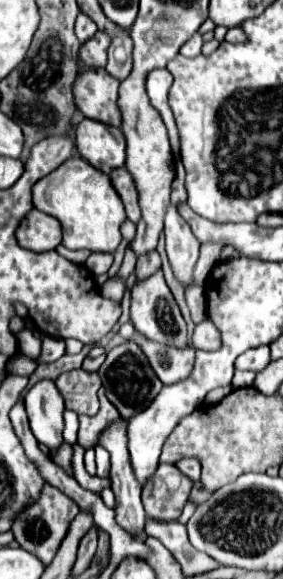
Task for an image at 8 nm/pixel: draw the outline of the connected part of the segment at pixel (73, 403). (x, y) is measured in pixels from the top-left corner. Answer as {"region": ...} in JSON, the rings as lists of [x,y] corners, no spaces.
{"region":[[[82,368],[64,372],[56,378],[56,386],[66,400],[66,408],[74,410],[76,414],[94,416],[98,412],[98,390],[102,380],[98,374],[84,372]]]}

